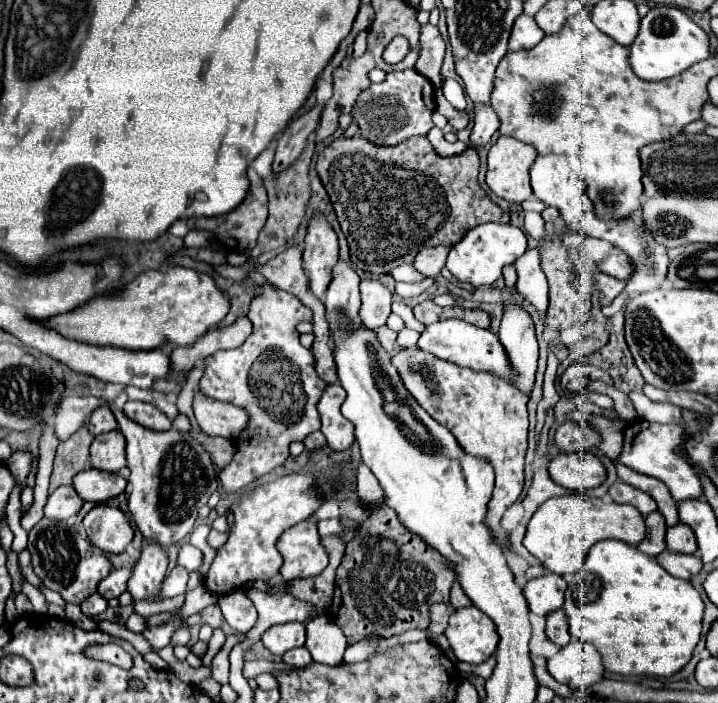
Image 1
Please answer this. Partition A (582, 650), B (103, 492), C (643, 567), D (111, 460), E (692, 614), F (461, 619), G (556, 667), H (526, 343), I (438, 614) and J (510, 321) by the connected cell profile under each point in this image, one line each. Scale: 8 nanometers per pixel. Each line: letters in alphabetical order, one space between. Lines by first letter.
A G
B
C E
D
F
H J
I

